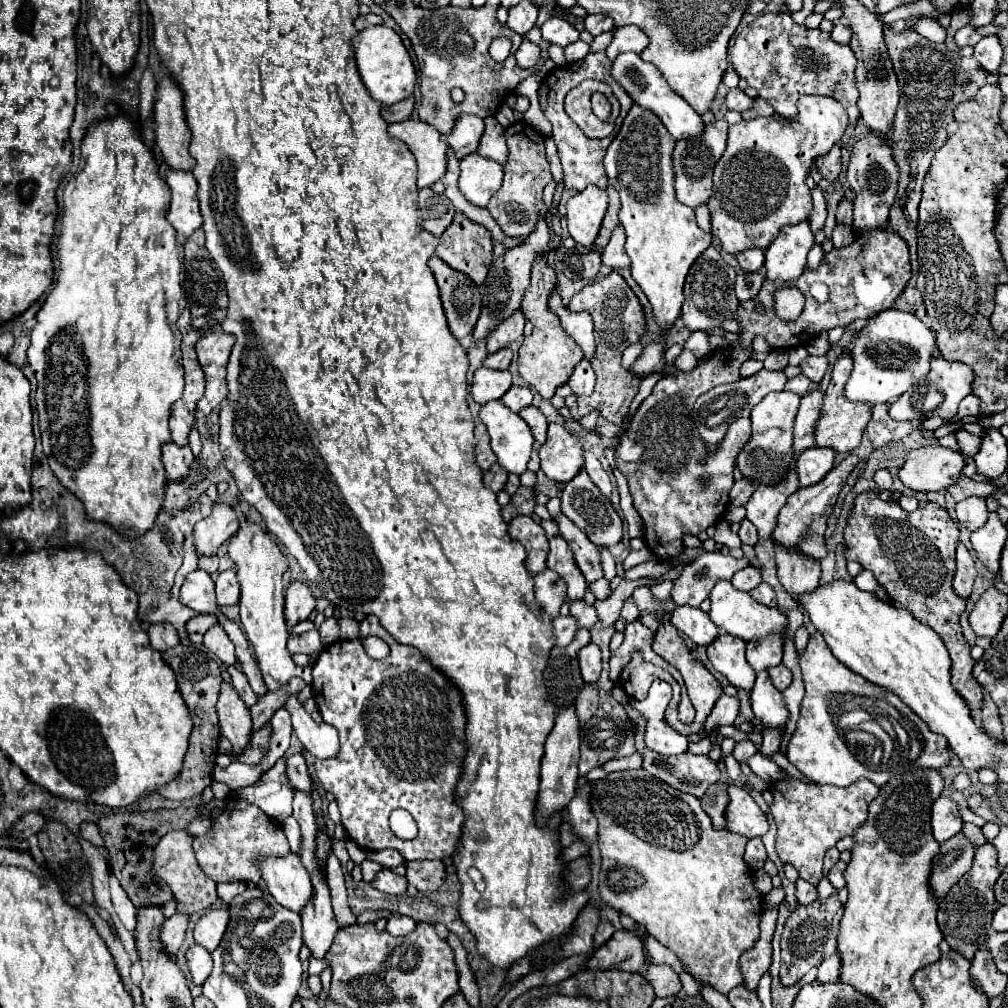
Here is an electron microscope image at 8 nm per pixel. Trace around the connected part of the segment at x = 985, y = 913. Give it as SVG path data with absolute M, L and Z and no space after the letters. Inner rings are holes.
M991 843L975 847L973 855L973 865L971 871L967 871L955 885L953 889L941 899L939 911L937 911L937 923L939 929L943 931L945 941L957 949L965 959L973 959L975 951L979 949L981 941L987 939L987 933L991 931L991 917L997 909L997 899L993 895L993 885L999 879L999 867L997 867L997 849Z

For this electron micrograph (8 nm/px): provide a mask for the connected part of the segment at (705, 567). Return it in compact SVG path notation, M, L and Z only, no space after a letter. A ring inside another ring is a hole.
M705 553L687 565L679 579L675 579L673 601L675 605L691 605L699 607L699 603L711 593L713 585L721 579L731 579L737 571L749 567L751 561L747 557L735 559L731 555L721 553Z

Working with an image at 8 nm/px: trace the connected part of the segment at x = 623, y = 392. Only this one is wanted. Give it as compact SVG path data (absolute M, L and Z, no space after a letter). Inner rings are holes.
M611 271L609 275L589 283L585 289L581 289L571 299L567 309L577 311L577 313L587 311L595 321L597 353L591 359L591 365L595 369L597 383L595 383L595 391L589 397L585 397L583 401L577 401L579 415L587 415L595 409L605 419L609 419L611 423L621 427L627 413L629 413L629 405L639 391L639 383L641 383L641 377L635 377L629 369L625 369L621 365L621 355L629 345L639 343L647 335L645 311L637 299L637 295L631 291L631 287L625 283L625 279L617 271Z

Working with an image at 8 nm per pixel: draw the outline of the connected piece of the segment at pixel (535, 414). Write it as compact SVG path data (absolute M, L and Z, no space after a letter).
M533 405L521 409L519 415L531 427L531 433L535 437L535 447L543 445L545 443L545 433L547 433L547 419L545 419L545 415L537 407L533 407Z

